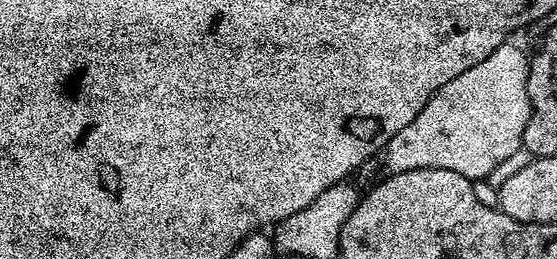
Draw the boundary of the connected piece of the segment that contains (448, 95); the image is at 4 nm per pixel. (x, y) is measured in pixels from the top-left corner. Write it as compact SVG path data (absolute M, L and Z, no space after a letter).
M506 41L491 53L479 65L471 65L467 73L459 73L455 81L447 81L443 89L439 89L419 109L419 117L411 121L404 129L399 129L391 141L387 141L383 152L385 171L403 173L407 169L451 169L471 180L486 180L497 165L502 164L511 153L522 148L523 129L527 129L529 120L529 94L527 93L527 73L529 72L528 54L524 55L513 41Z

